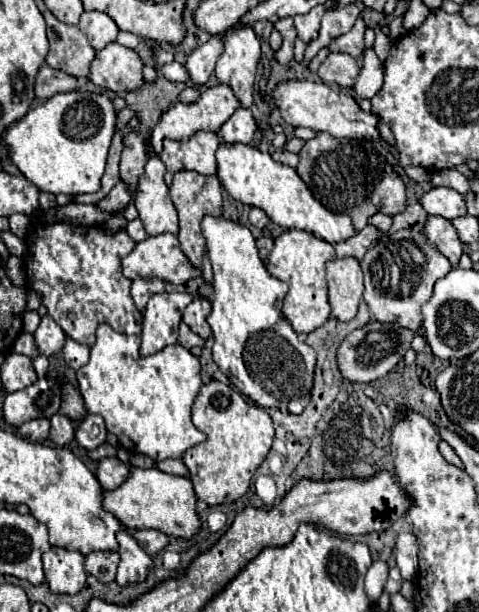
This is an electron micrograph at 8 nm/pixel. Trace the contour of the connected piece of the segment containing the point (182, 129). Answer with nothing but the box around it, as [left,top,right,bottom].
[150,85,240,153]

